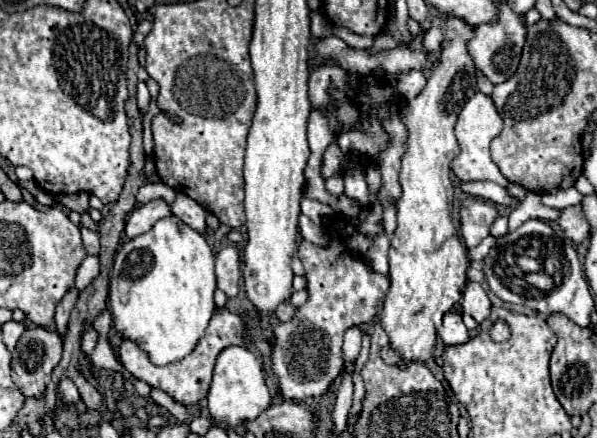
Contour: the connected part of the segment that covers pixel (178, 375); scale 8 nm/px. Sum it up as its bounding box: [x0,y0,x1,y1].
[121,309,245,405]

